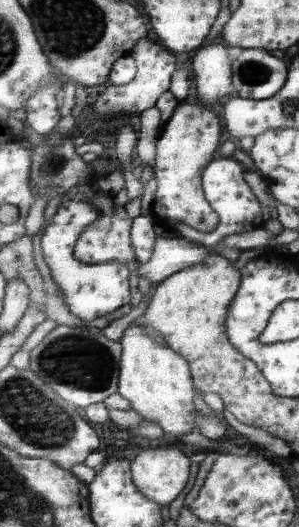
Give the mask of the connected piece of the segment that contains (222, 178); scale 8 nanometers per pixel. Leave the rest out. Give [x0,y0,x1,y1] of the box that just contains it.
[177,157,263,247]

